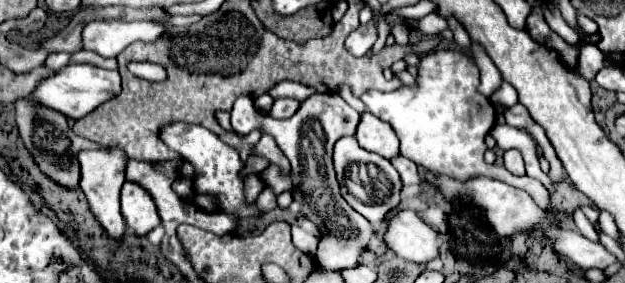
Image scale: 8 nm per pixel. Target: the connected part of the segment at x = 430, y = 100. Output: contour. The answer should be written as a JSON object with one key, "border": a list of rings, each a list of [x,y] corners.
{"border":[[[431,51],[429,55],[421,57],[415,87],[403,87],[391,93],[367,91],[363,93],[361,101],[375,117],[393,127],[401,141],[401,155],[425,171],[463,183],[475,177],[499,179],[511,187],[527,191],[541,209],[547,209],[549,193],[543,183],[527,175],[517,177],[505,167],[487,165],[483,161],[483,153],[487,149],[483,137],[495,125],[495,107],[487,97],[477,93],[477,85],[479,69],[465,51]]]}

